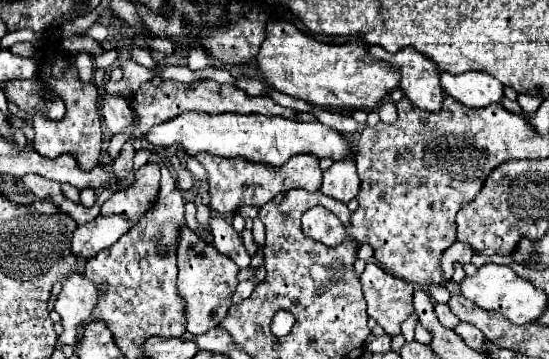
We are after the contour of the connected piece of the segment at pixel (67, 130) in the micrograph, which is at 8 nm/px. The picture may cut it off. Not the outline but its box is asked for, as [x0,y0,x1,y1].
[34,51,102,169]

